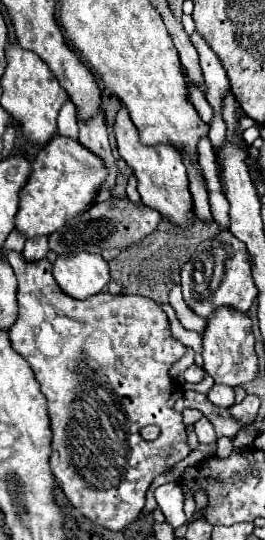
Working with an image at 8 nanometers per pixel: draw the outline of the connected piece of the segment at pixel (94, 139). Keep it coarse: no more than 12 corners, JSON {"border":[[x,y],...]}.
{"border":[[105,117],[79,121],[79,143],[107,169],[101,189],[113,189],[117,163],[109,147]]}

